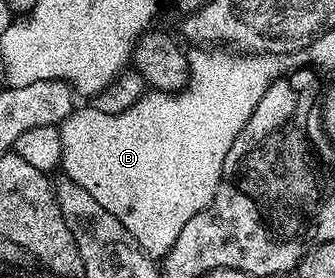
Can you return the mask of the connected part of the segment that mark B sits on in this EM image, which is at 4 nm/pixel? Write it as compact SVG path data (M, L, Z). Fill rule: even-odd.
M196 50L189 55L188 82L179 92L145 91L140 100L121 113L104 113L91 106L77 107L59 125L63 173L82 186L86 194L92 195L98 206L110 210L110 214L130 230L145 254L163 258L174 242L178 242L182 226L214 198L230 146L234 146L238 134L242 134L246 122L250 122L250 114L254 114L254 106L262 102L262 94L266 94L276 77L285 71L284 63L282 56Z

